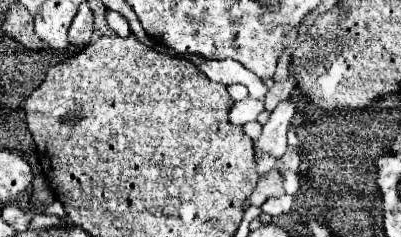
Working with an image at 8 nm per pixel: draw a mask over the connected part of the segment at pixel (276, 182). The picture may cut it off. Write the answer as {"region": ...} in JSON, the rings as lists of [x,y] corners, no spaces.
{"region":[[[270,172],[268,176],[260,176],[256,190],[250,196],[252,206],[262,206],[272,196],[282,196],[282,174]]]}

